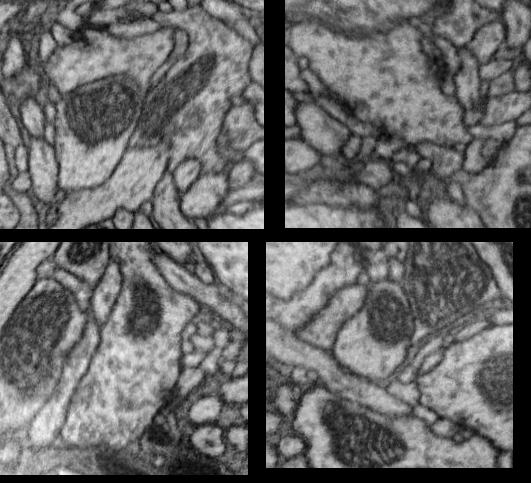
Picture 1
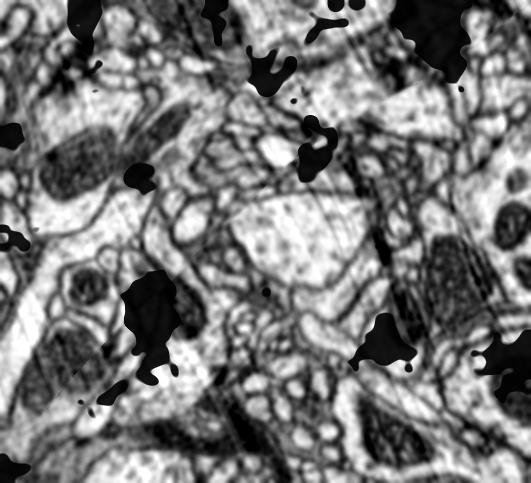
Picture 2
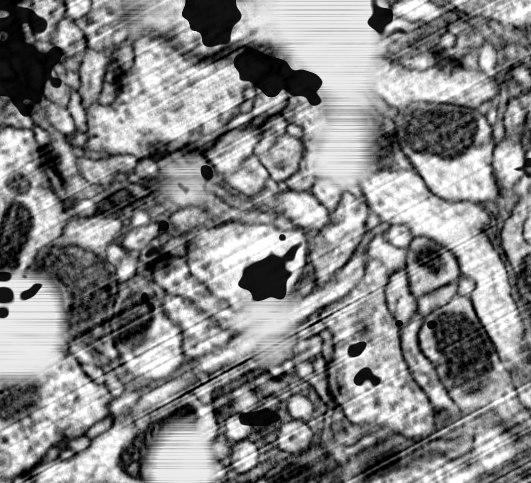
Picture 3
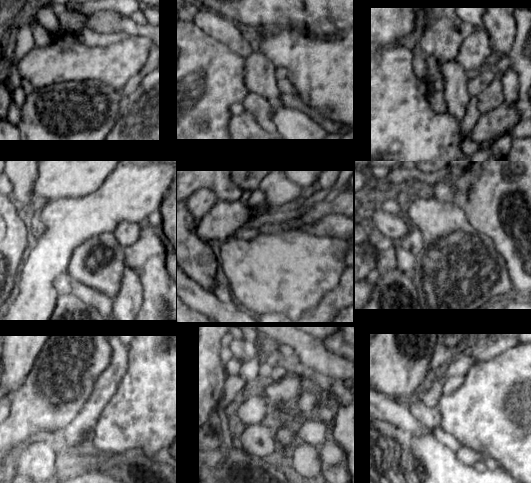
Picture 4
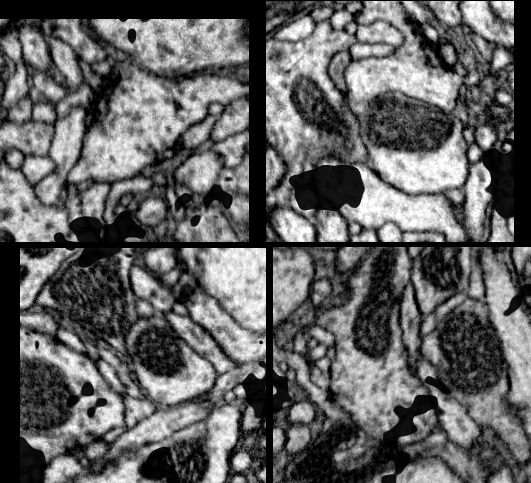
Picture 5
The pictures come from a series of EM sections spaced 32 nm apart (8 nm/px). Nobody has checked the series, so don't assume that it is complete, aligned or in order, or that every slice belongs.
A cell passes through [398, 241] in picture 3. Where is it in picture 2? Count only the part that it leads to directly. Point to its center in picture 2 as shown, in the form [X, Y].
[109, 258]

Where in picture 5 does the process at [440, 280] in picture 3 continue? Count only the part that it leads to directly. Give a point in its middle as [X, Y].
[442, 269]

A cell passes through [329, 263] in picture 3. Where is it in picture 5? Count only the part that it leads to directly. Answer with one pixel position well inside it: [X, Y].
[331, 230]

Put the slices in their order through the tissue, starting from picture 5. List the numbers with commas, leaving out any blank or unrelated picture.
5, 2, 1, 4, 3

